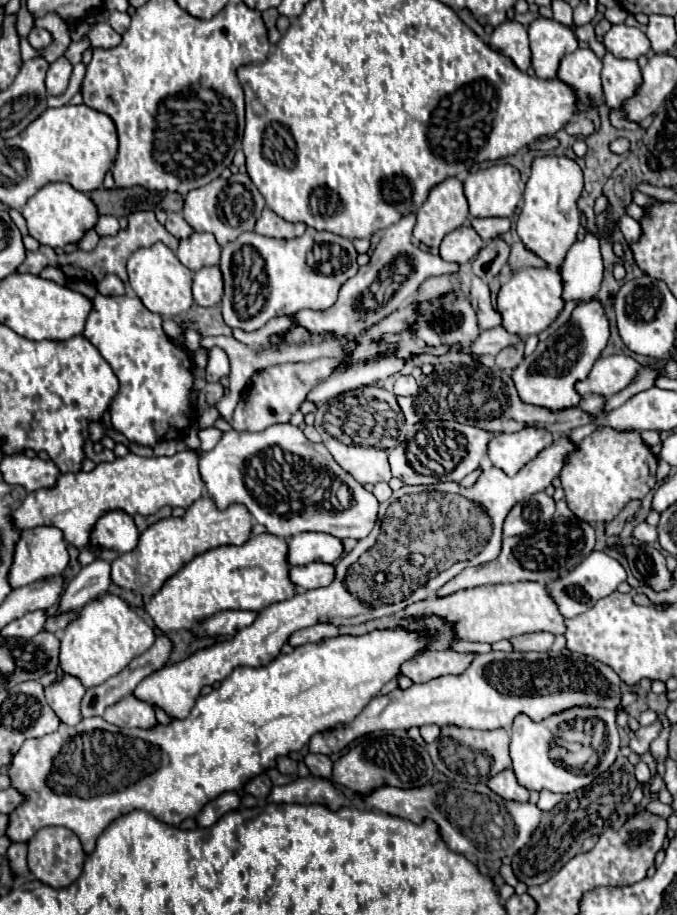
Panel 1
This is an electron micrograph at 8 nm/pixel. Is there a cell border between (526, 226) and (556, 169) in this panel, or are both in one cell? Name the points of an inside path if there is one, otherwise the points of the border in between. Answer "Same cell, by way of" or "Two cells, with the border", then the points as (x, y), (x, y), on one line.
Same cell, by way of (547, 202), (556, 174)

